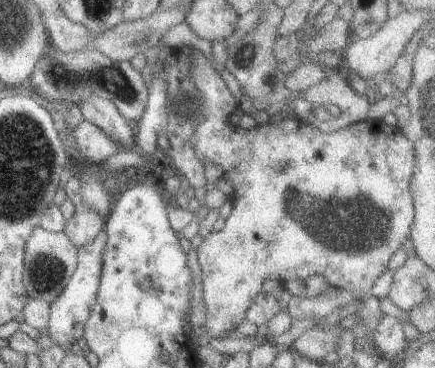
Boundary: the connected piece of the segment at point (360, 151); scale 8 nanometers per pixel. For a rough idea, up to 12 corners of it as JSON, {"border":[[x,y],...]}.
{"border":[[203,53],[190,144],[231,181],[196,247],[205,328],[265,279],[374,294],[413,143],[365,118],[249,129]]}

